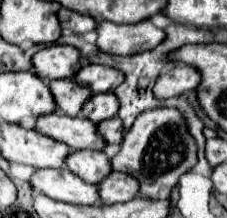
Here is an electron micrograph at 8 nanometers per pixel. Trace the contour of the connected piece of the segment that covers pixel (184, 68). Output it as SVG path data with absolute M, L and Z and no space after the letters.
M173 64L159 76L153 92L157 98L171 98L195 90L201 82L201 74L197 68L189 64Z

